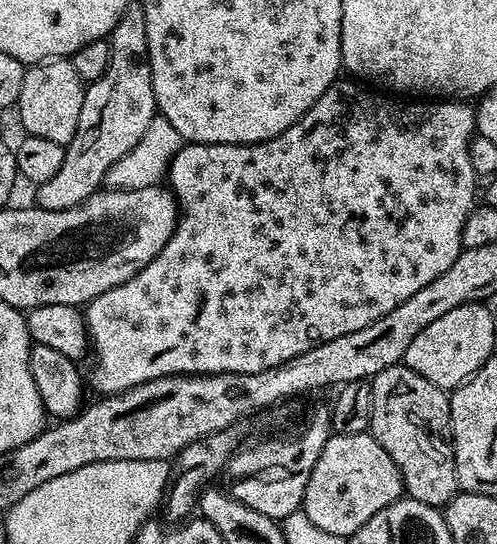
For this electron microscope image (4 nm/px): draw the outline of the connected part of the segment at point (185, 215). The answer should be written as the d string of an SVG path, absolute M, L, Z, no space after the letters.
M335 82L334 86L327 89L307 111L301 115L294 124L284 133L272 137L266 143L191 143L187 142L179 151L178 156L173 160L168 172L168 183L172 188L179 204L181 215L177 227L174 228L174 235L166 242L164 249L144 269L140 269L131 279L124 281L118 287L108 289L100 297L96 297L91 303L85 304L84 318L88 328L89 338L92 340L92 349L98 353L98 387L102 393L117 393L126 391L141 383L147 383L153 379L159 379L165 375L219 375L220 373L260 373L264 369L272 369L280 366L284 361L296 358L300 353L320 345L324 341L332 341L336 337L344 337L344 333L356 333L356 329L364 329L372 325L380 317L392 313L396 305L408 301L412 293L420 293L424 285L436 281L436 277L443 275L456 261L456 257L464 250L462 245L462 230L464 221L470 216L476 206L474 200L474 163L470 160L470 134L473 136L476 131L476 111L466 101L406 101L410 103L397 103L397 98L387 97L382 93L375 93L365 86L354 83Z

